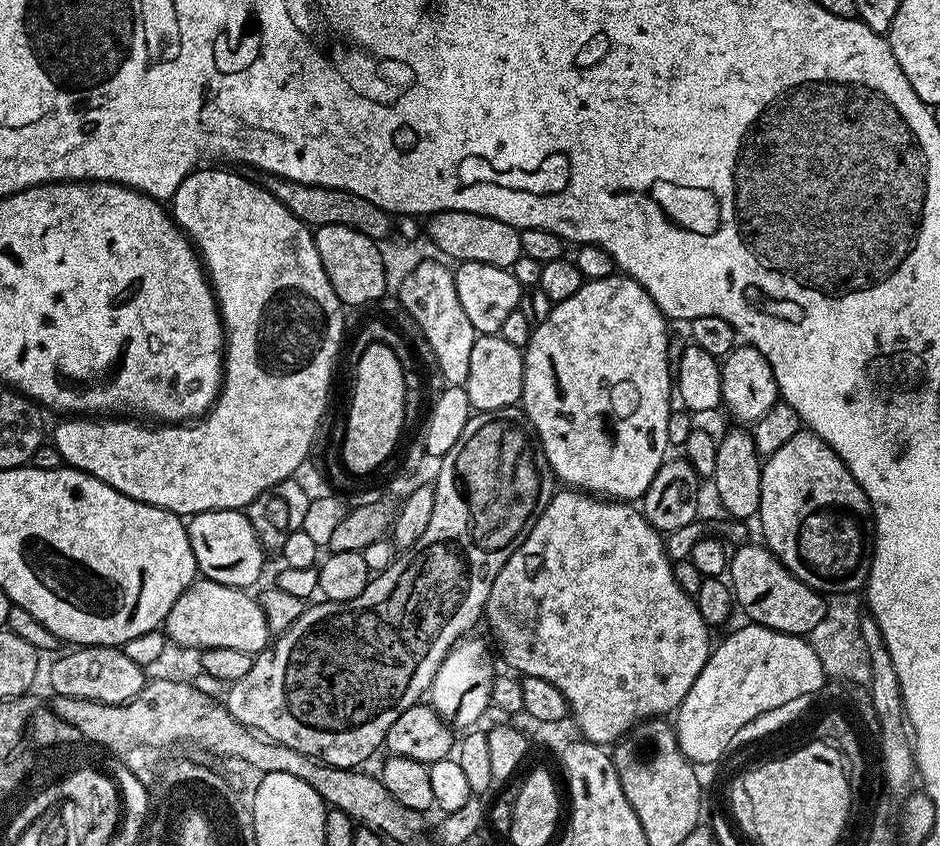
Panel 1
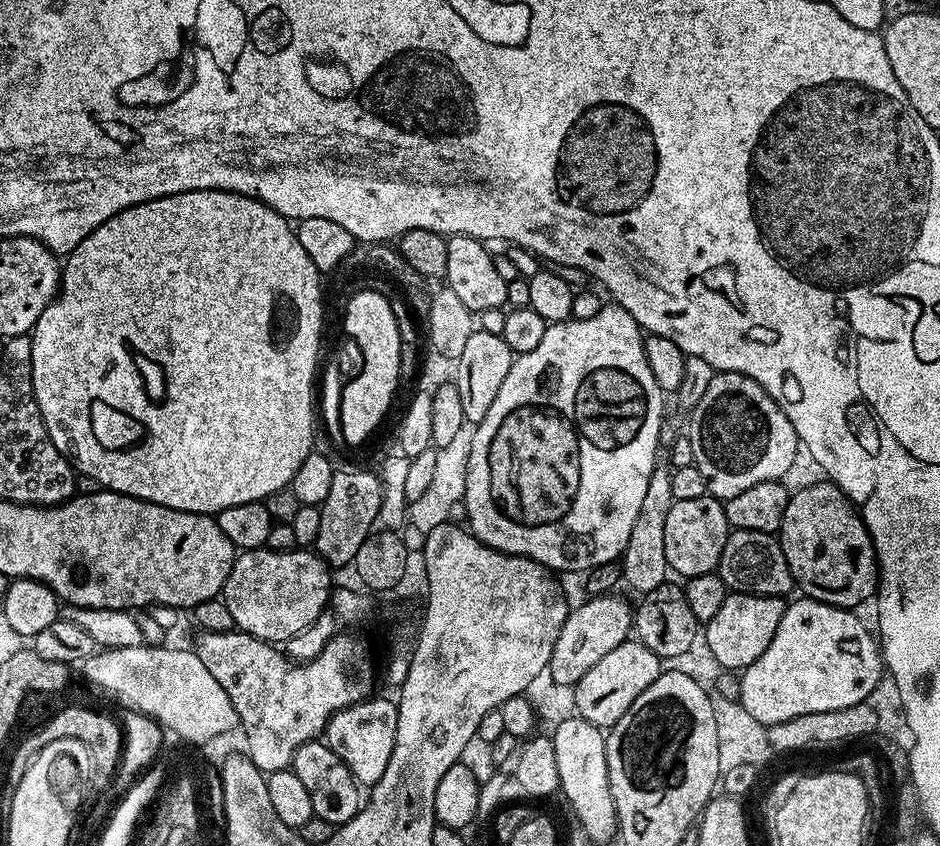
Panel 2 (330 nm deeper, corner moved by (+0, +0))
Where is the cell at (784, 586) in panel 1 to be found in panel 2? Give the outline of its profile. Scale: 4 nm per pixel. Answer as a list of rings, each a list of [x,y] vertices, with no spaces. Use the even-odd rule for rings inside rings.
[[[745,592],[729,594],[718,609],[718,614],[706,621],[705,628],[708,629],[702,632],[721,669],[743,670],[758,662],[766,646],[770,646],[778,630],[778,622],[782,622],[785,607],[785,601],[779,596],[755,596]]]

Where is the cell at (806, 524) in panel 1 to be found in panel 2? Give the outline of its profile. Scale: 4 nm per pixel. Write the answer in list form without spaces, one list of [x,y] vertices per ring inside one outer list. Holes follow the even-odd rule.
[[[823,483],[808,484],[797,492],[795,489],[789,495],[778,539],[782,554],[786,554],[786,562],[792,571],[795,587],[801,588],[804,591],[801,593],[807,599],[821,600],[823,604],[833,604],[836,608],[855,610],[858,602],[866,602],[866,598],[875,596],[878,591],[878,565],[872,535],[848,495],[834,483]]]

